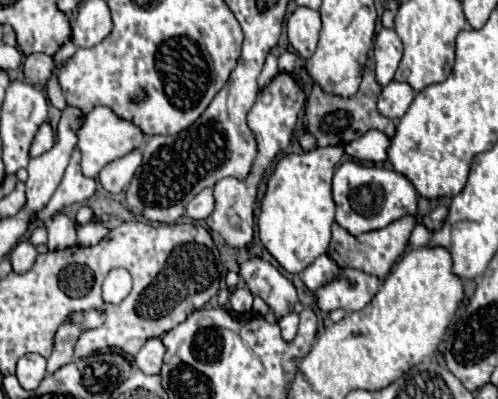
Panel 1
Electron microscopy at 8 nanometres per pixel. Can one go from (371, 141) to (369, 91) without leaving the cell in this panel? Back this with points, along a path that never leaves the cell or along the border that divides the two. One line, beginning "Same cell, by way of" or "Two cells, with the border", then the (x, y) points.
Two cells, with the border (344, 147), (344, 144), (356, 140), (356, 138), (363, 136), (366, 132), (373, 129), (384, 132), (391, 139)

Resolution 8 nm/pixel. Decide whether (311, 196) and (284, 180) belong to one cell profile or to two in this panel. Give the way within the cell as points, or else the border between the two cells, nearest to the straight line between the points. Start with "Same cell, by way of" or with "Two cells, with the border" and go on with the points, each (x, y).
Same cell, by way of (297, 189)

